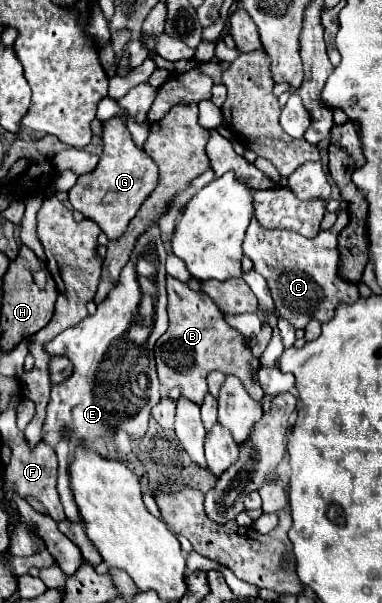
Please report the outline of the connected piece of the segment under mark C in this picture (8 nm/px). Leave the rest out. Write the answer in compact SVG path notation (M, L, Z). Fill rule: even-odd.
M348 210L338 212L338 220L330 230L322 230L316 238L306 238L288 230L266 230L256 220L250 222L244 238L244 254L254 262L254 270L264 276L270 296L276 302L276 314L288 318L294 328L306 328L310 320L328 322L340 302L356 302L358 286L348 284L338 274L338 234L348 224Z

